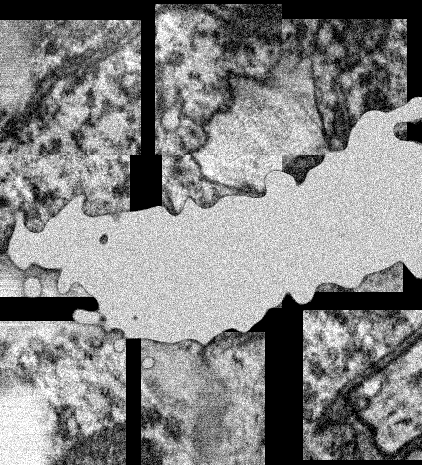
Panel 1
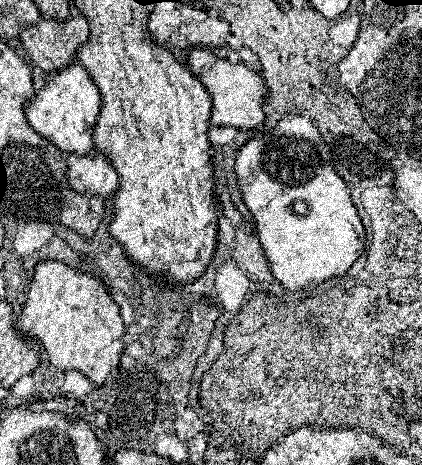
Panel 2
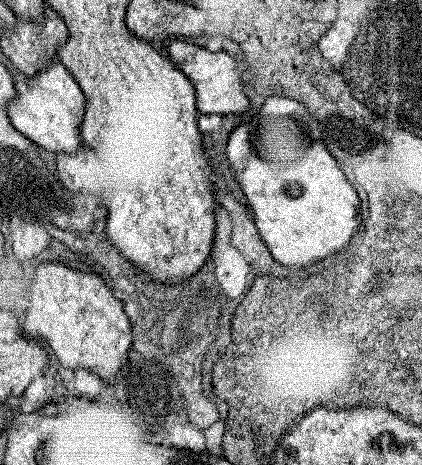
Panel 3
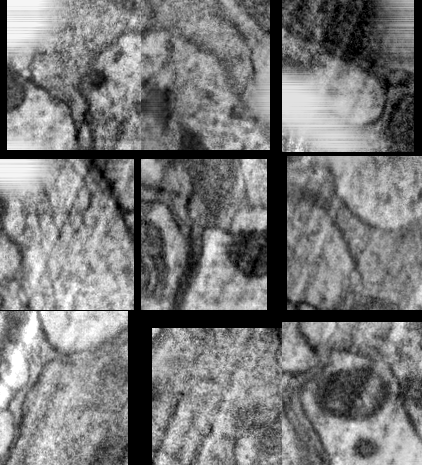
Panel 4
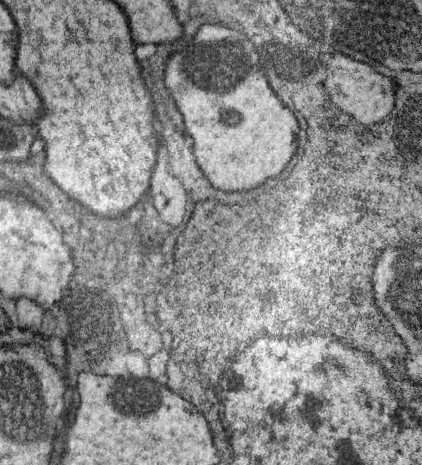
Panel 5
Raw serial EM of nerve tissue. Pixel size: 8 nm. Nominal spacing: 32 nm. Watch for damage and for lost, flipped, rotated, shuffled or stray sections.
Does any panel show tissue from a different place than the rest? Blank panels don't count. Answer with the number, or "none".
1

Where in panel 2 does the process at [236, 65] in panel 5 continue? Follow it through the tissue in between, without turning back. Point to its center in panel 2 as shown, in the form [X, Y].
[292, 163]

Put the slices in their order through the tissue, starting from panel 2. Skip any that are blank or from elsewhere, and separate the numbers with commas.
2, 3, 5, 4

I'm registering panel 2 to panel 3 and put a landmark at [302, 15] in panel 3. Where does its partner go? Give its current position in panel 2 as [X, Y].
[324, 35]

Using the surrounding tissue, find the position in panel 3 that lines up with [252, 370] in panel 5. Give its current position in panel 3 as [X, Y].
[308, 443]

